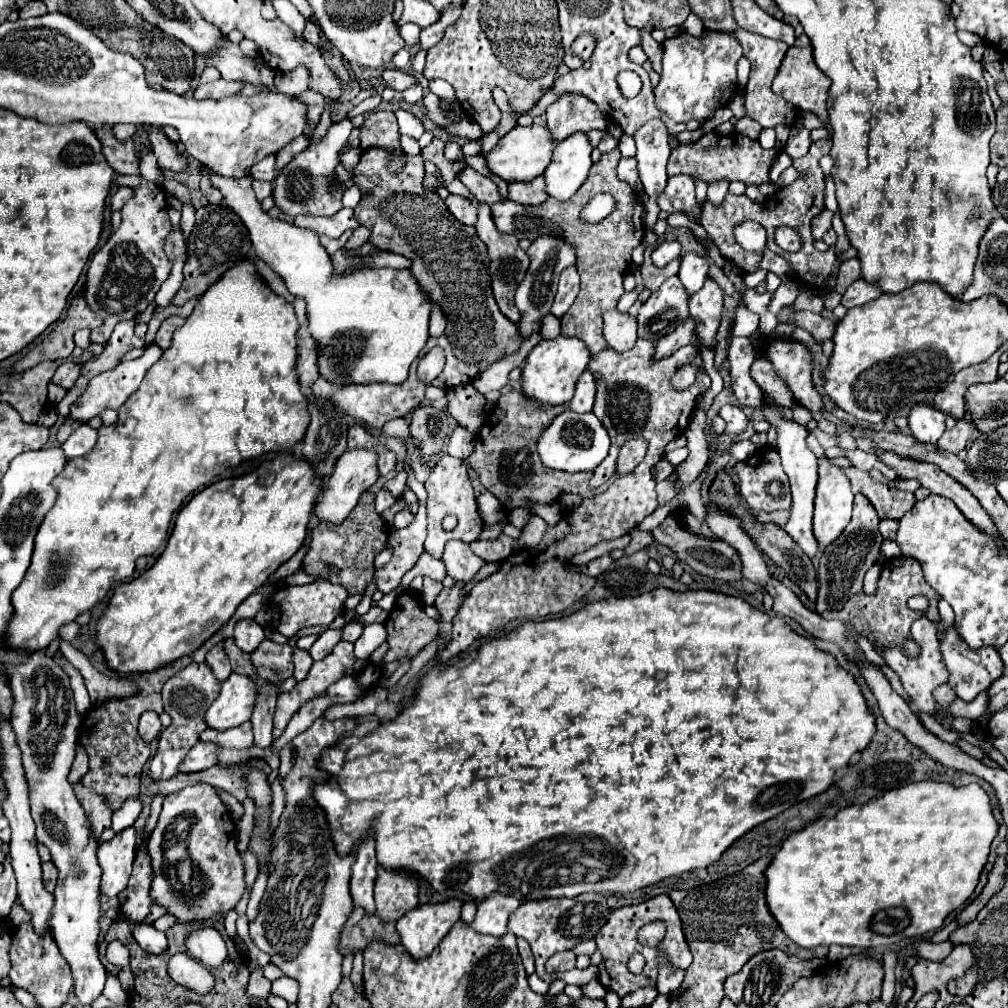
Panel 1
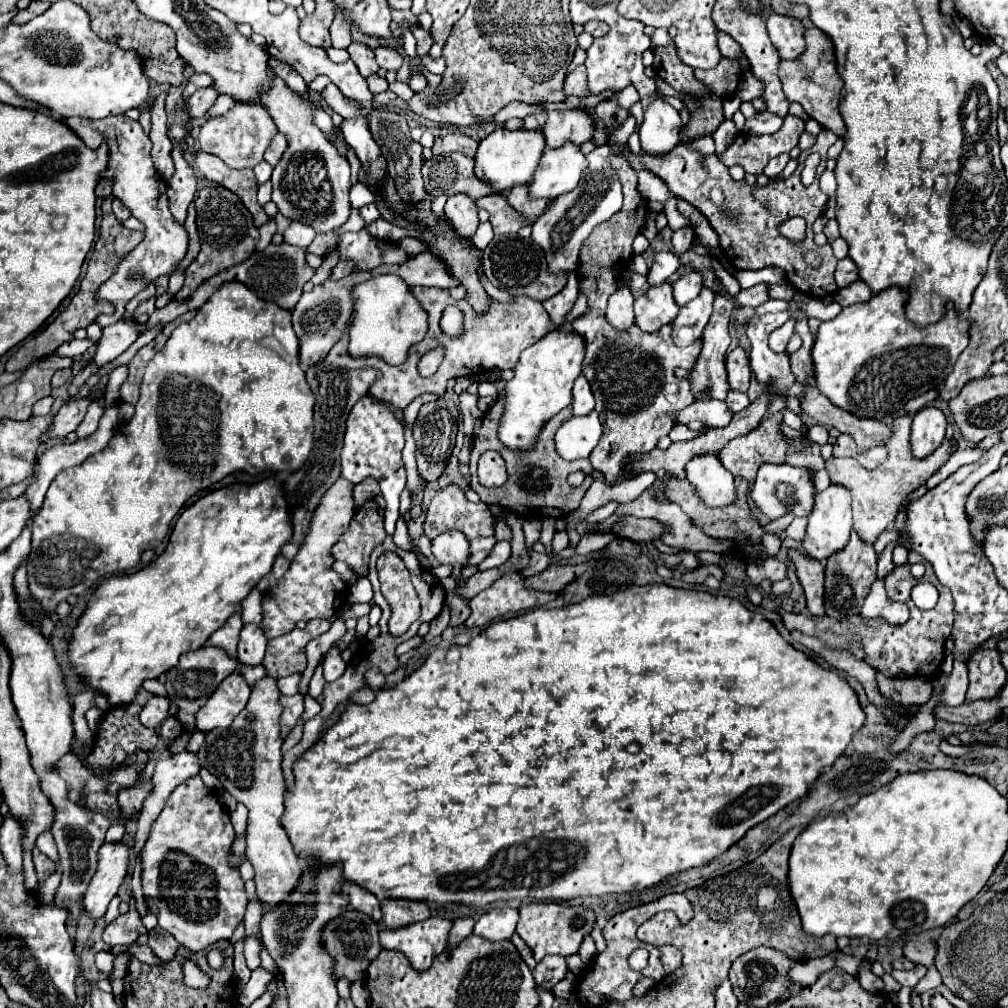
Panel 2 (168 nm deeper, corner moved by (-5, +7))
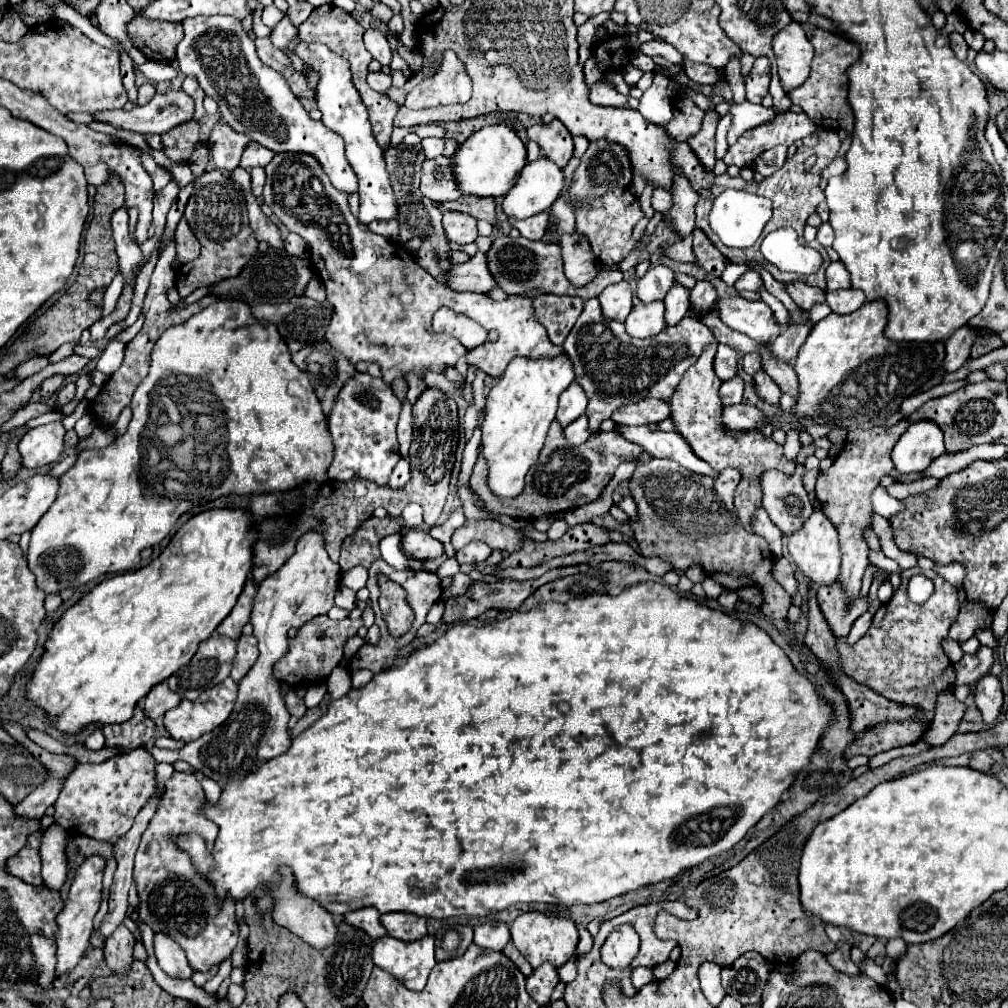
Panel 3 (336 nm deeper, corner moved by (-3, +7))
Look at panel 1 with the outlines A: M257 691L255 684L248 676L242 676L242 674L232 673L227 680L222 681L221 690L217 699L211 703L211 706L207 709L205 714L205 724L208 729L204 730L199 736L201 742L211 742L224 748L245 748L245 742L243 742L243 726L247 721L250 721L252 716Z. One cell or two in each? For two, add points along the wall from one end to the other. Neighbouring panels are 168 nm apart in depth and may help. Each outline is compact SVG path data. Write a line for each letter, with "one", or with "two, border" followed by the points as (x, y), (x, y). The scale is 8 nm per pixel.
A: two, border (239, 726), (236, 725), (223, 730), (208, 729)

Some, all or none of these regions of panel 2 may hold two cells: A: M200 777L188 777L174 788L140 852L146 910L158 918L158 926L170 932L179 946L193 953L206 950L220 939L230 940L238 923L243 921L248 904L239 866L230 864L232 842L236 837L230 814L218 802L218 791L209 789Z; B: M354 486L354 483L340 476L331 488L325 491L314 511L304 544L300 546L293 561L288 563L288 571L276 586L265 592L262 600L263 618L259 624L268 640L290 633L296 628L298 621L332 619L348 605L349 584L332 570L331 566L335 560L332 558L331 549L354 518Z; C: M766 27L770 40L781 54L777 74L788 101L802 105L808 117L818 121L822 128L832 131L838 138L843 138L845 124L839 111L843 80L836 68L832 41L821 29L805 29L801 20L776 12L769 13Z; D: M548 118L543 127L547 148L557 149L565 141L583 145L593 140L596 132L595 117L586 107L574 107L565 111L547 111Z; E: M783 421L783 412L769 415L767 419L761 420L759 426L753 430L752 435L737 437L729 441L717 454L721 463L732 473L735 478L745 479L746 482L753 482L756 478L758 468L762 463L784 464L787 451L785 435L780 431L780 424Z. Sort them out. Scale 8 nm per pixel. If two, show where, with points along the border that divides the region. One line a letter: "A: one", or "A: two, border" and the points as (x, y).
A: one
B: one
C: two, border (805, 29), (803, 32), (803, 50), (794, 58), (781, 60)
D: one
E: one

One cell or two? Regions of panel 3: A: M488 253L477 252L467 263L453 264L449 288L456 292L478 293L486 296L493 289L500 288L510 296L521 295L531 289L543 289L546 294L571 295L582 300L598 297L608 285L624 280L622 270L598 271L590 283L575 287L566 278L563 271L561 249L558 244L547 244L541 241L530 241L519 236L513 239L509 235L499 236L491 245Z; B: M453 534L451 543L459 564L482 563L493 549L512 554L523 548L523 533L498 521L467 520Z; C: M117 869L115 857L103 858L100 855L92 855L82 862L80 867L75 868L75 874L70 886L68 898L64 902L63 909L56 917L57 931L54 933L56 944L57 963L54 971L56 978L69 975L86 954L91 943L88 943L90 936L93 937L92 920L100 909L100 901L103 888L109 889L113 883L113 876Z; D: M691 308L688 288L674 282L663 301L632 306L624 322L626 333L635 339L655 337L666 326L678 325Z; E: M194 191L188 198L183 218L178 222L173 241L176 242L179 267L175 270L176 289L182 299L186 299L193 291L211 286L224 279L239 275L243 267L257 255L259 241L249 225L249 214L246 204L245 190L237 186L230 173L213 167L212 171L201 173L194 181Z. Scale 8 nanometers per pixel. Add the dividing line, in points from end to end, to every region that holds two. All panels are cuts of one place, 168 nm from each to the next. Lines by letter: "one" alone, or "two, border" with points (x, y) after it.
A: two, border (487, 254), (489, 271), (499, 286)
B: two, border (492, 549), (485, 542), (474, 540), (456, 551)
C: two, border (105, 858), (102, 872), (103, 887)
D: two, border (663, 301), (662, 318), (667, 325)
E: two, border (183, 218), (200, 243), (200, 252), (192, 260), (180, 264)

